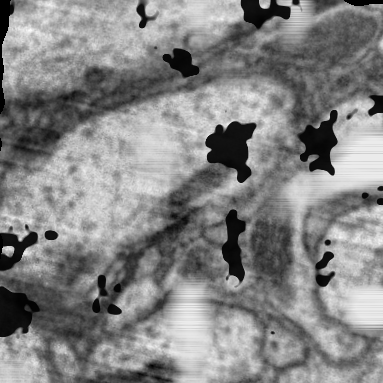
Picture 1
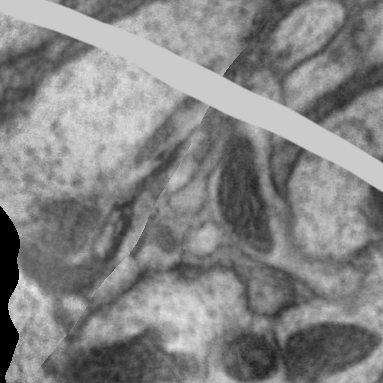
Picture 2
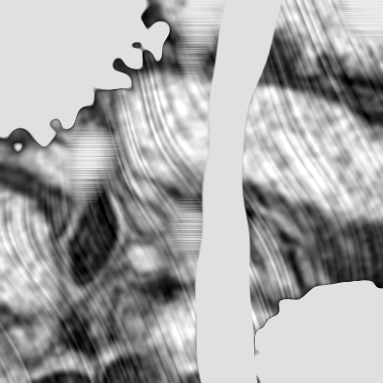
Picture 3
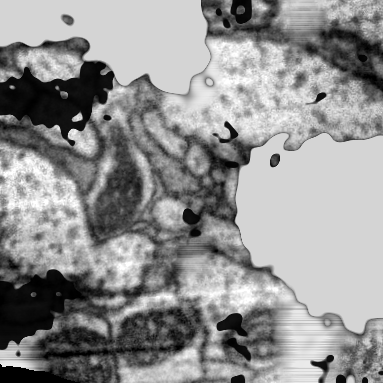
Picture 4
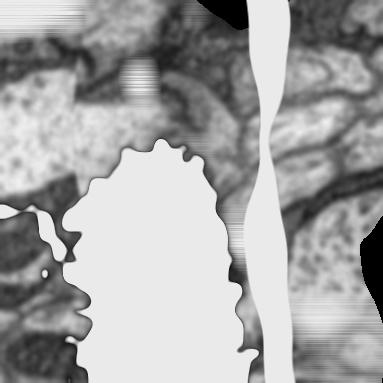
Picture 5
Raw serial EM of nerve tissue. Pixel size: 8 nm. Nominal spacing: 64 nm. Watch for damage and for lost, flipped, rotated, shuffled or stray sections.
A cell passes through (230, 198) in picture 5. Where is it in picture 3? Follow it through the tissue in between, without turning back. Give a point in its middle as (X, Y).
(56, 165)

